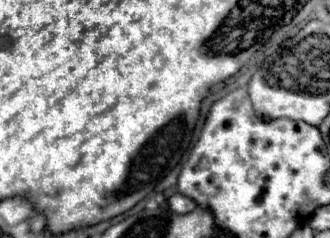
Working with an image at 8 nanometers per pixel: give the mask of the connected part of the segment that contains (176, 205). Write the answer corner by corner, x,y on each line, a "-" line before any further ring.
174,194
168,198
168,208
174,214
186,214
186,212
192,212
196,208
196,202
182,196
182,194

